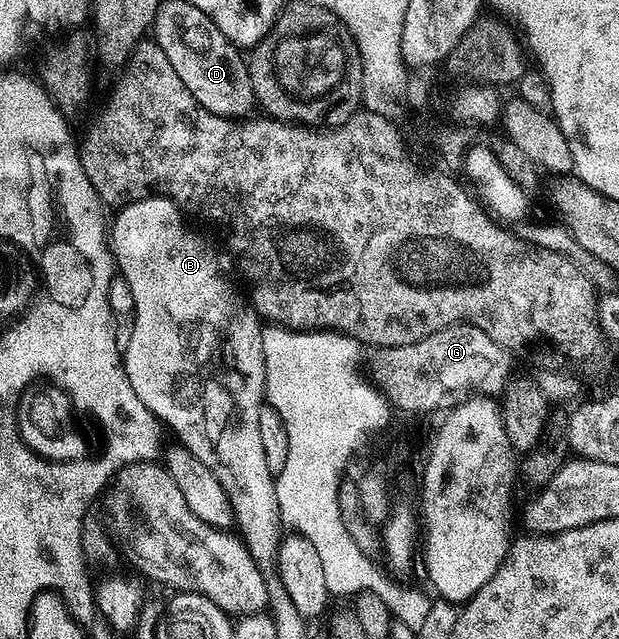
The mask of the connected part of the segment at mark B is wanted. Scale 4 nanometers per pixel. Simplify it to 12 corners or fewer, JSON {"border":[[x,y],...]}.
{"border":[[168,196],[111,249],[127,380],[223,484],[242,541],[283,523],[259,436],[262,319]]}

